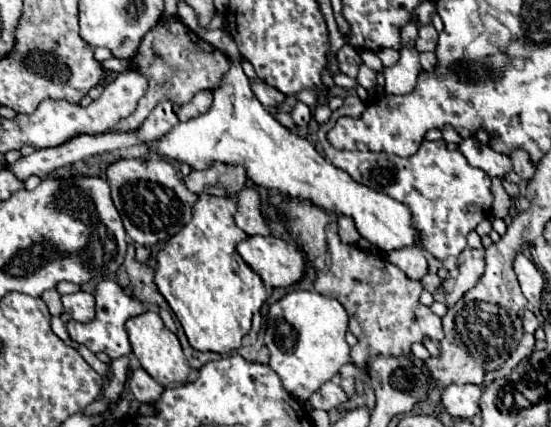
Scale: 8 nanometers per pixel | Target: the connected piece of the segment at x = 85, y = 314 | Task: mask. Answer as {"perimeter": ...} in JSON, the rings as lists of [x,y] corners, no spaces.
{"perimeter":[[[85,291],[75,295],[63,295],[63,307],[79,323],[87,323],[91,321],[91,317],[95,317],[95,297]]]}

